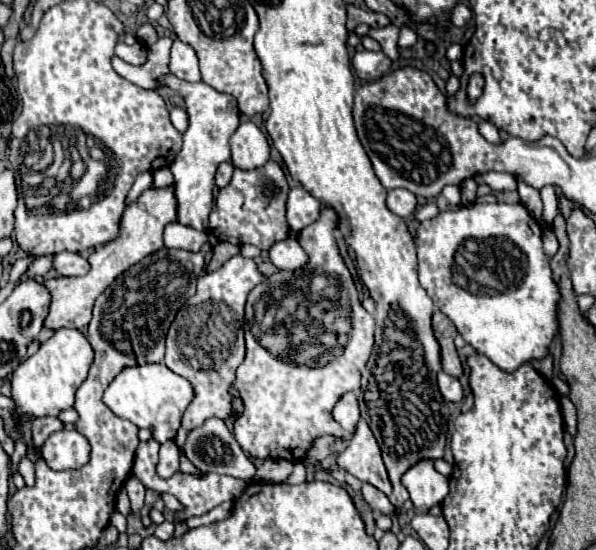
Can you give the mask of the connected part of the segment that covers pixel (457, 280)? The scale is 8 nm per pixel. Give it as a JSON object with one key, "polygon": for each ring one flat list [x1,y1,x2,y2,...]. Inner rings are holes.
{"polygon":[[472,204,454,212,442,212,420,224,416,248,422,288,476,352,488,356,504,372,514,372,526,362,548,356,560,326,558,302,562,296,552,276,550,258,542,248,542,228,522,204]]}

